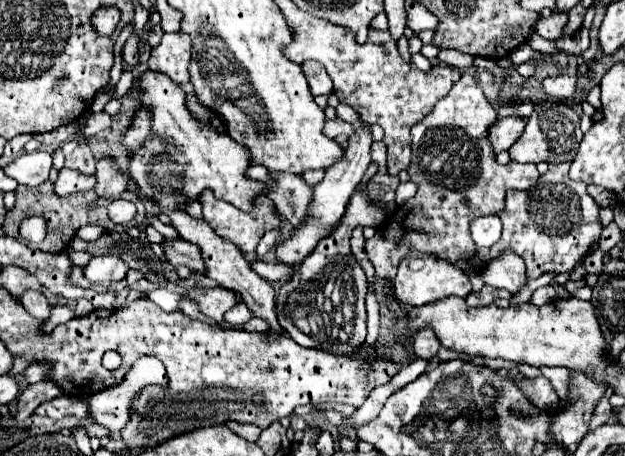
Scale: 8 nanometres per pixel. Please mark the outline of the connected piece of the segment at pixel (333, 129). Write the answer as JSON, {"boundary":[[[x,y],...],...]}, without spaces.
{"boundary":[[[334,119],[334,121],[326,121],[326,127],[324,127],[324,135],[328,135],[330,139],[336,139],[340,135],[346,135],[346,137],[352,137],[354,133],[354,127],[350,127],[350,123],[342,121],[342,119]]]}

